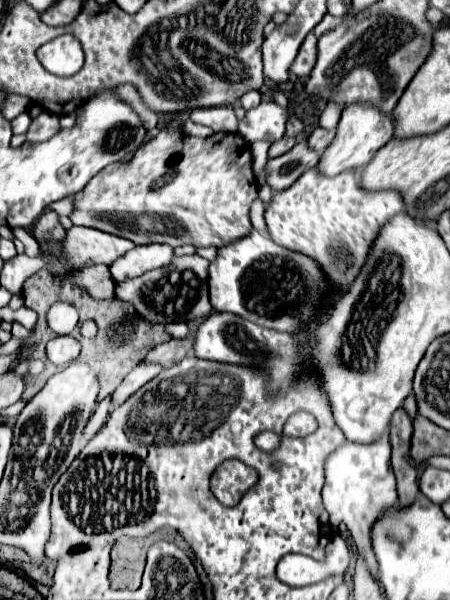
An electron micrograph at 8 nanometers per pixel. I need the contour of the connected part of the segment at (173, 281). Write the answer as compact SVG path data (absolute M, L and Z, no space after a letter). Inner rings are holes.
M180 256L174 258L166 268L150 270L138 278L116 284L116 296L124 302L132 302L134 308L146 320L158 324L174 324L174 322L192 322L200 318L208 318L212 314L210 294L208 294L208 266L210 262L202 256Z

